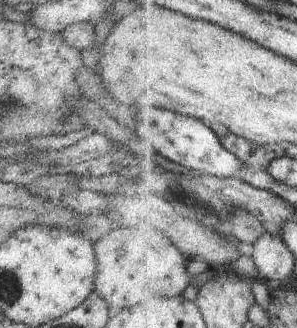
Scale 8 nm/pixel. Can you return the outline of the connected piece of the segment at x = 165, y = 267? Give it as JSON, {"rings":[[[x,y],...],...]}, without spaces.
{"rings":[[[120,228],[102,236],[94,244],[98,272],[96,290],[106,301],[111,312],[138,304],[140,299],[156,299],[158,296],[178,298],[184,296],[190,284],[195,284],[183,250],[160,228]]]}

